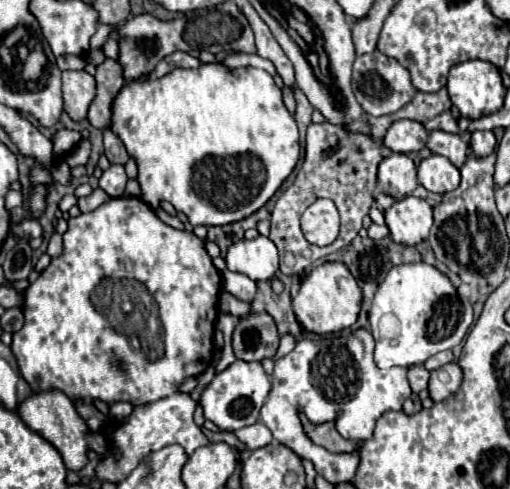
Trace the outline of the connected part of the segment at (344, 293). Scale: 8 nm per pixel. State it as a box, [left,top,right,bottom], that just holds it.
[293,262,361,334]

